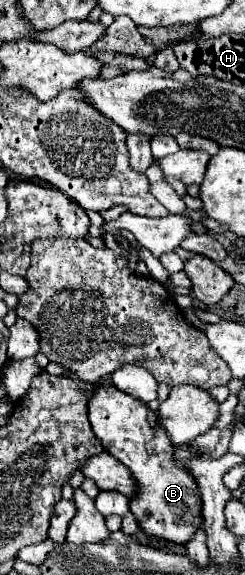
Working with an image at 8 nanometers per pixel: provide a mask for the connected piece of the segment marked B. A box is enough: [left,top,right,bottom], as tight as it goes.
[89,385,201,543]

